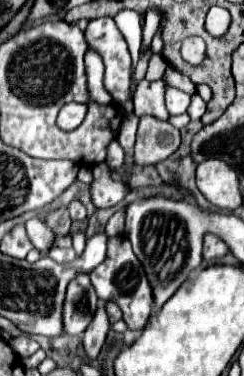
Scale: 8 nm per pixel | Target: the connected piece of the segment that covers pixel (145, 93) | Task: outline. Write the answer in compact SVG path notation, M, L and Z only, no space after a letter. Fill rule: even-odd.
M141 80L137 90L135 90L135 98L133 98L135 100L135 114L139 118L141 116L153 116L157 120L167 122L169 120L169 112L165 108L163 94L165 94L163 80L157 80L157 82Z

